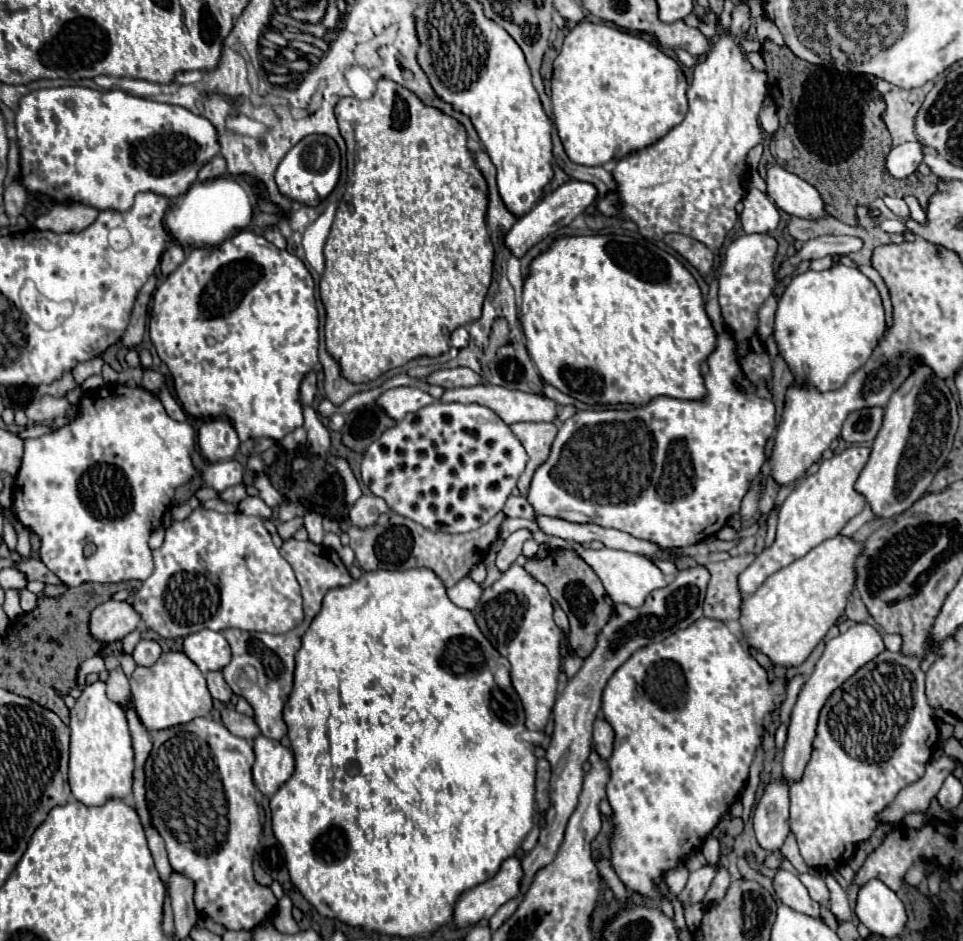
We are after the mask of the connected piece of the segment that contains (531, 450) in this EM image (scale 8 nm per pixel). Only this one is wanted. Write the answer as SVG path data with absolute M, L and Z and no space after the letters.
M514 423L512 431L524 443L524 449L530 455L528 467L524 469L524 473L518 479L518 489L526 497L534 471L550 455L550 447L552 447L552 441L558 433L558 427L556 427L556 423Z

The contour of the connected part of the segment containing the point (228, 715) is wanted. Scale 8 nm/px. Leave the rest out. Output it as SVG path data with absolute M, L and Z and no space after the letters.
M230 707L222 711L222 723L226 725L226 729L230 733L234 733L236 737L242 737L246 741L252 741L260 733L260 729L258 729L258 725L254 723L252 717L242 715L242 713L238 713L236 709L230 709Z

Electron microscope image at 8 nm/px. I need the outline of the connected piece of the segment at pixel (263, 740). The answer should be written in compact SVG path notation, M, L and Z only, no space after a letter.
M258 735L254 739L256 763L252 767L254 783L264 795L274 795L294 771L294 755L280 741Z

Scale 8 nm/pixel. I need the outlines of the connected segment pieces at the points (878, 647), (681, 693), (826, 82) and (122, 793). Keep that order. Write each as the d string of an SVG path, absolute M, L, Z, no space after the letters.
M854 623L846 633L838 635L826 643L824 653L814 667L814 673L804 683L804 687L798 695L798 701L792 709L792 721L788 727L788 739L786 739L784 761L782 761L782 775L784 775L784 779L788 779L788 783L800 779L800 775L804 771L804 763L808 763L808 755L812 753L812 739L816 735L816 719L818 719L820 707L824 707L824 703L828 701L828 695L832 695L832 691L836 687L840 687L840 683L844 683L844 679L852 677L862 665L872 661L882 651L884 651L882 635L870 623Z
M698 619L696 623L692 623L692 627L686 627L684 631L676 631L676 635L670 635L668 639L660 641L660 643L650 643L648 647L638 649L606 683L604 687L604 695L602 695L602 713L606 717L606 721L614 727L616 733L616 741L614 741L614 753L612 759L608 761L610 769L612 769L612 777L608 781L608 801L614 809L614 839L612 839L612 865L616 875L620 877L620 881L630 889L630 891L638 891L644 897L658 897L660 895L654 891L654 883L658 881L658 887L662 893L666 891L664 885L664 875L668 871L672 871L674 867L682 865L684 859L690 853L698 853L702 849L704 837L716 827L716 823L722 819L722 815L732 807L732 803L736 801L736 797L740 795L740 791L744 791L746 787L746 779L748 779L748 769L750 763L754 759L754 751L756 747L762 743L762 737L766 733L764 725L766 725L766 717L784 701L786 697L786 681L784 677L776 677L774 683L768 683L766 671L756 663L756 659L746 651L746 647L742 645L742 641L732 635L728 631L728 627L724 627L724 623L716 623L714 619Z
M806 61L798 65L766 65L766 75L770 97L778 109L782 135L788 135L798 149L802 173L796 175L816 187L828 215L844 219L844 209L870 205L884 195L900 199L904 195L914 195L922 209L926 207L928 197L936 193L938 177L926 175L924 179L914 173L908 179L892 179L884 171L884 159L892 149L892 139L882 121L886 105L876 91L874 77L838 73Z
M96 681L86 687L70 711L70 789L72 797L84 805L104 805L110 799L132 797L134 749L128 721L120 705L106 697L106 683Z

